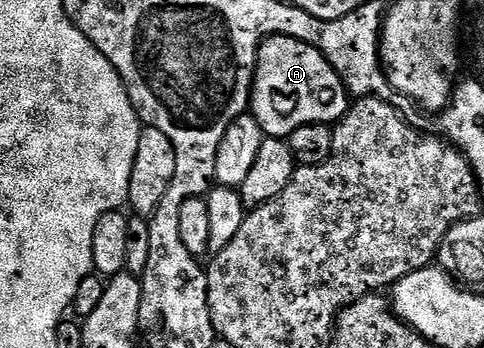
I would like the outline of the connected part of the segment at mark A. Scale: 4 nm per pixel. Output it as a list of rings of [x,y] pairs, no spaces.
[[[270,36],[269,39],[260,43],[259,56],[255,59],[255,79],[251,81],[251,102],[249,105],[249,112],[261,126],[264,137],[277,136],[286,138],[289,134],[293,134],[293,130],[297,130],[297,126],[305,126],[306,124],[329,124],[334,126],[338,124],[340,118],[346,114],[348,107],[349,93],[346,86],[343,85],[342,78],[333,70],[333,66],[329,66],[329,62],[326,58],[324,58],[313,46],[309,46],[297,38],[289,38],[288,36]]]

